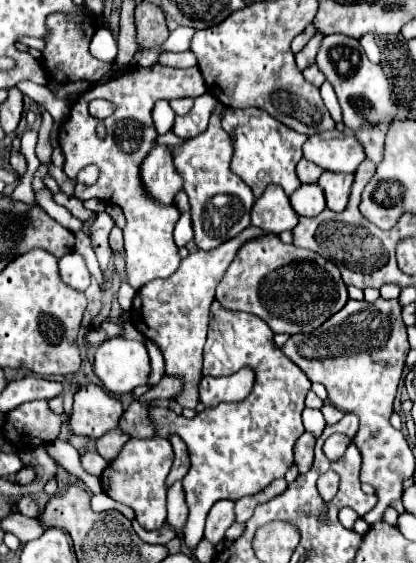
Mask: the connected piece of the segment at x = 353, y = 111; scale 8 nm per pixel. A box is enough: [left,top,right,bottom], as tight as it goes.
[316,35,398,131]

